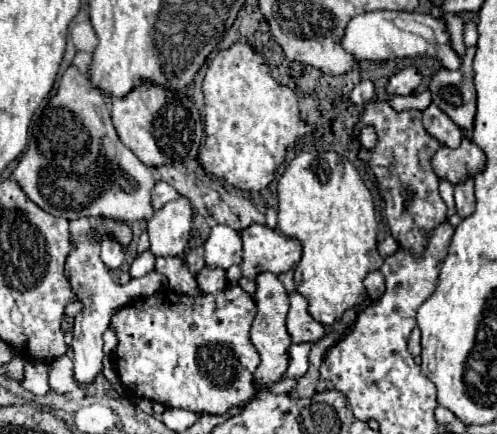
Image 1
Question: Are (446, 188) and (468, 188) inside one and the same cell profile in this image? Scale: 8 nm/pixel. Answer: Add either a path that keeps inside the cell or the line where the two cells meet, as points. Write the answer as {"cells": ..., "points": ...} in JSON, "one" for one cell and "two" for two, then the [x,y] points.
{"cells":"two","points":[[454,186],[453,197],[455,200],[456,213]]}

